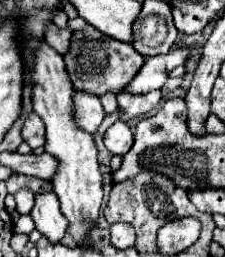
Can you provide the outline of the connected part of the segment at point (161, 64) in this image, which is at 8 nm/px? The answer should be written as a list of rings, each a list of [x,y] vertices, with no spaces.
[[[178,48],[178,50],[170,50],[168,54],[158,54],[158,56],[150,56],[144,60],[142,68],[138,70],[138,74],[120,90],[120,92],[128,92],[128,94],[148,94],[150,90],[162,88],[168,72],[174,70],[176,66],[184,64],[184,60],[188,58],[188,50],[186,48]]]

